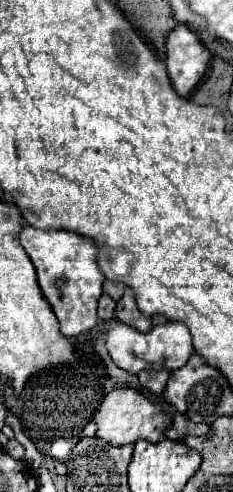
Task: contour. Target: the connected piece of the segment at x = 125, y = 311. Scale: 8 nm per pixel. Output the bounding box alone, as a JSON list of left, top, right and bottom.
[116,289,152,333]

